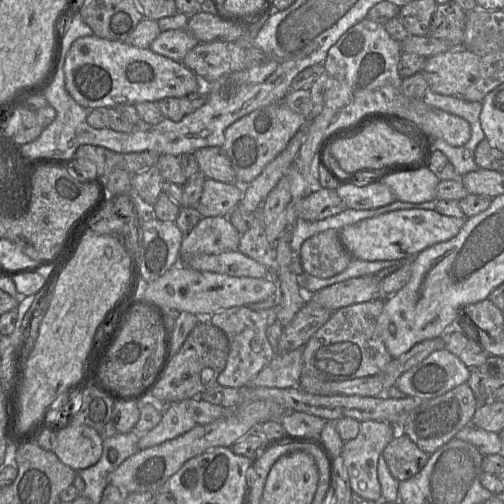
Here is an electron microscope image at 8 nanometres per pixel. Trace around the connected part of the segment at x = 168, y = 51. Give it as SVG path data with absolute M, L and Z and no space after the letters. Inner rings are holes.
M174 29L161 32L149 48L157 54L182 62L197 44L199 41L187 29Z

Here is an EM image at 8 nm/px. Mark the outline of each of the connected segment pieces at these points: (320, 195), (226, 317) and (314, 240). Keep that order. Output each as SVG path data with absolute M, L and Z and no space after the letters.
M319 188L298 203L298 218L319 221L345 209L346 205L336 189Z
M278 304L265 310L254 311L247 306L235 306L220 310L206 316L214 326L220 328L229 342L229 353L226 366L217 377L217 383L224 387L240 389L249 382L275 357L266 332L269 326L277 321Z
M328 229L305 240L300 250L303 270L318 278L331 278L343 272L352 256L344 248L339 230Z

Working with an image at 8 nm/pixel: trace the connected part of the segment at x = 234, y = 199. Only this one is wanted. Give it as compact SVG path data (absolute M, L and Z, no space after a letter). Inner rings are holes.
M206 178L203 192L196 205L202 217L226 216L237 207L242 198L242 185Z

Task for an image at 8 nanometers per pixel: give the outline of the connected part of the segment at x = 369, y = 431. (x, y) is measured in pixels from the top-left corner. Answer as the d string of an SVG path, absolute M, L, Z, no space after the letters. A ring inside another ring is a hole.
M372 420L363 421L360 423L356 438L344 443L341 457L347 470L350 487L353 493L365 499L376 502L382 501L381 485L377 474L378 459L383 453L384 448L398 432L398 428L386 422Z

